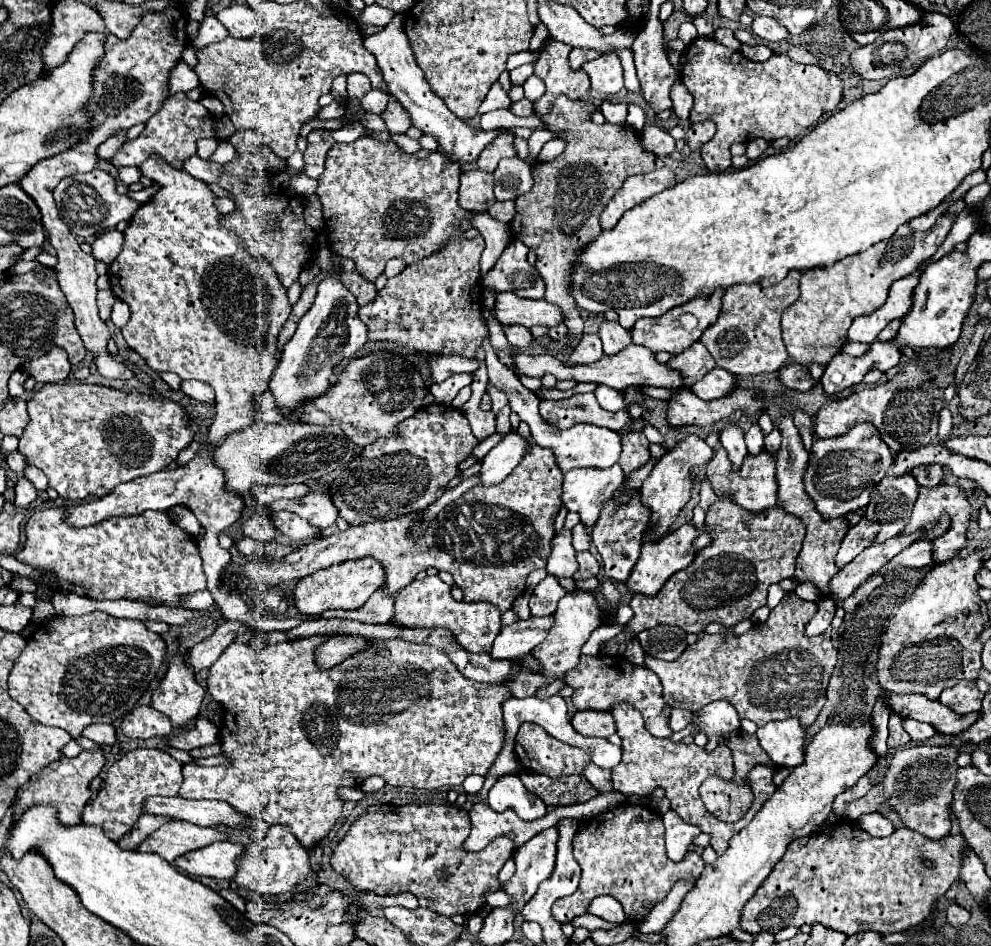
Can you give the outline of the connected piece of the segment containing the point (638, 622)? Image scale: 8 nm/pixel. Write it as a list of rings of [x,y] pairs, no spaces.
[[[720,498],[714,506],[710,506],[710,510],[706,514],[706,534],[710,534],[710,538],[712,538],[710,546],[702,548],[694,556],[694,562],[690,562],[690,566],[672,574],[656,596],[636,594],[632,598],[630,608],[634,610],[634,616],[616,638],[606,642],[606,654],[608,656],[624,656],[626,642],[630,638],[634,638],[638,632],[642,632],[650,626],[670,624],[670,626],[680,626],[686,632],[700,634],[712,622],[732,626],[732,624],[738,624],[740,620],[752,618],[754,610],[758,610],[760,606],[766,604],[768,586],[776,584],[784,578],[794,576],[796,556],[800,552],[802,538],[804,538],[804,524],[796,516],[788,514],[786,510],[782,510],[778,506],[766,510],[762,514],[752,514],[752,512],[746,512],[740,506],[732,504],[730,500]]]

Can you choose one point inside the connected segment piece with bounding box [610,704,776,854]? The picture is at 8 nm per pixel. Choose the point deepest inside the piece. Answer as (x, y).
(647, 762)

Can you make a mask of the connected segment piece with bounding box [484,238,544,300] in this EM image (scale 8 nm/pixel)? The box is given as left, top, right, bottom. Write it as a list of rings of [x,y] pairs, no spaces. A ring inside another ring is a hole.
[[[514,238],[484,278],[484,286],[494,288],[496,292],[510,290],[522,298],[544,300],[544,280],[538,270],[528,264],[526,254],[528,248]]]

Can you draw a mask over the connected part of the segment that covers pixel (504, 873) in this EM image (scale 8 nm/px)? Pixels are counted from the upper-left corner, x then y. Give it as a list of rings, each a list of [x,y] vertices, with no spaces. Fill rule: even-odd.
[[[511,857],[507,860],[502,870],[500,870],[498,874],[498,882],[500,882],[500,888],[504,888],[504,886],[506,886],[506,882],[508,882],[508,880],[514,876],[515,871],[516,865],[513,857]]]

